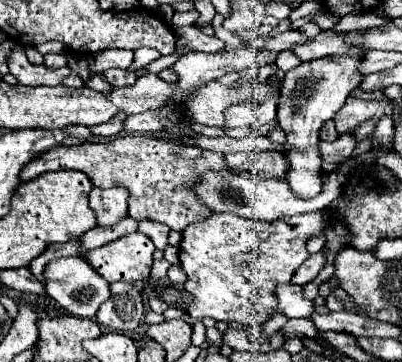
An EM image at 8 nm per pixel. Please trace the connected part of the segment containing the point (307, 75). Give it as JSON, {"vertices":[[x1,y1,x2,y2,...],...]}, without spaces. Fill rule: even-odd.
{"vertices":[[349,47,349,55,345,57,323,57,323,59,307,61,285,73,285,79,281,83,281,97,277,105,277,121,287,135,287,143,293,147,293,151,287,153,289,159,287,183,301,197,315,197,323,187,321,157,317,149,319,129,345,105,349,93,355,87,359,87,363,79,363,75,359,73,359,63,363,53,365,51,361,51,359,47]]}

